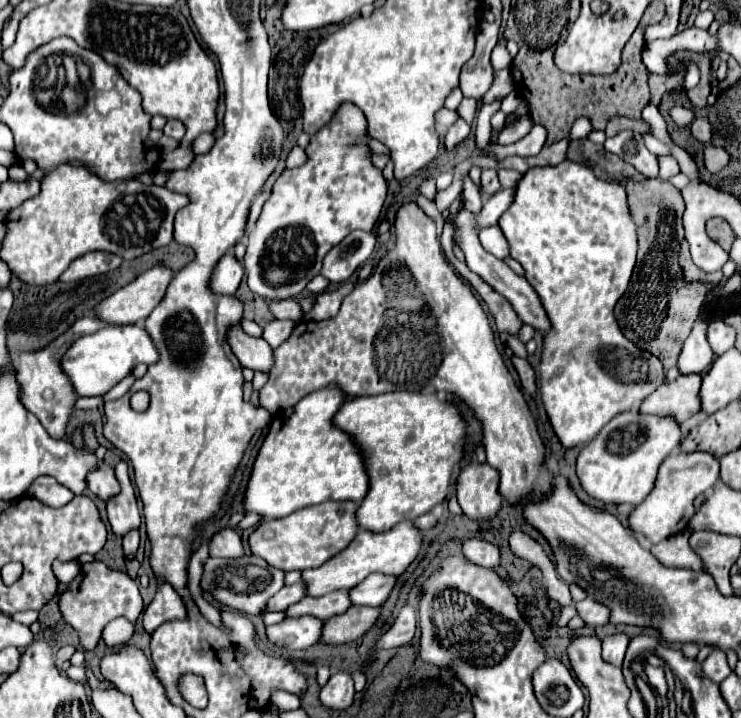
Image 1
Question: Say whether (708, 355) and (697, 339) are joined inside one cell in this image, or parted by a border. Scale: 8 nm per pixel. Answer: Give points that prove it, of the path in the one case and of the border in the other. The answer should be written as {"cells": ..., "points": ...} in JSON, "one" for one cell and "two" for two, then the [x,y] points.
{"cells":"one","points":[[703,346]]}

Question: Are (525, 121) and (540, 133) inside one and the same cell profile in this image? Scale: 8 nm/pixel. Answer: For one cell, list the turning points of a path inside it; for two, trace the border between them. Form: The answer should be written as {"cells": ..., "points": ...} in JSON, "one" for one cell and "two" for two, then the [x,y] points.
{"cells":"two","points":[[498,143],[501,146],[508,146],[522,140],[532,130],[534,123]]}

